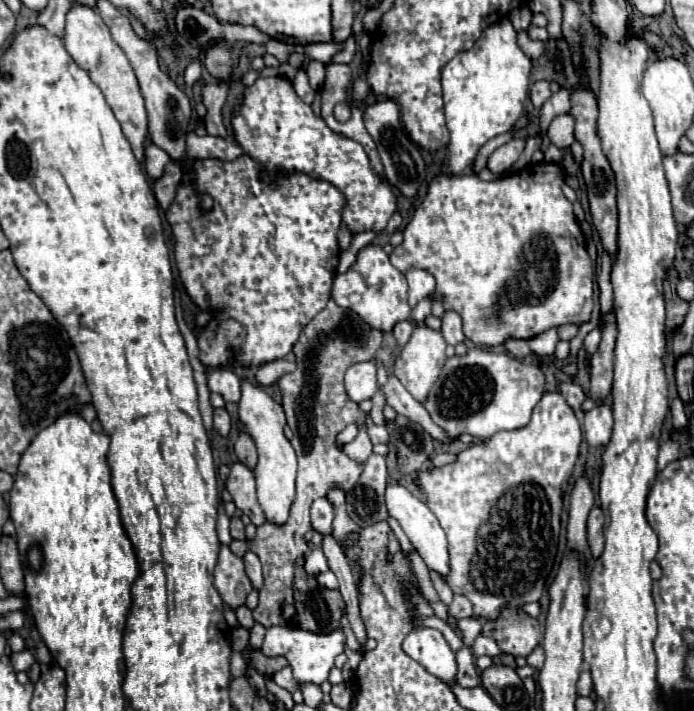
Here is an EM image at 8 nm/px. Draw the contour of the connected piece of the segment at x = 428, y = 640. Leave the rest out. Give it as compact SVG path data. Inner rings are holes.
M417 628L413 630L405 642L403 650L407 656L417 660L427 668L427 672L441 678L445 684L457 684L457 660L455 652L449 648L447 640L439 630L433 628Z

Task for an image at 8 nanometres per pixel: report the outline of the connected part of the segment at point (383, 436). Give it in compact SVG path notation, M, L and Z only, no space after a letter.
M369 420L369 438L371 438L371 442L373 444L389 444L389 432L387 432L387 428L385 426L377 426L377 424L373 424L371 420Z

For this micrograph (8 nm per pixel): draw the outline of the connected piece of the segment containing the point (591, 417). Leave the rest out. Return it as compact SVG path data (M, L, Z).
M597 404L585 412L585 438L589 446L605 446L613 430L613 410L607 404Z

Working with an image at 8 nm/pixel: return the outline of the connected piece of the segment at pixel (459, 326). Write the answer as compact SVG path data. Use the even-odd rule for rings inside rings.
M445 310L445 316L441 318L441 334L443 338L447 340L447 344L459 344L465 340L465 334L463 334L463 322L461 322L461 316L453 310Z

